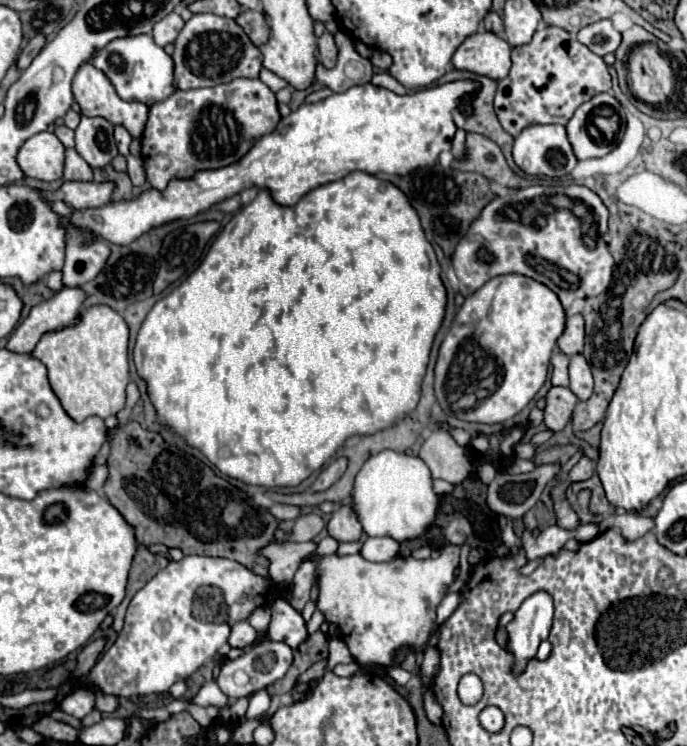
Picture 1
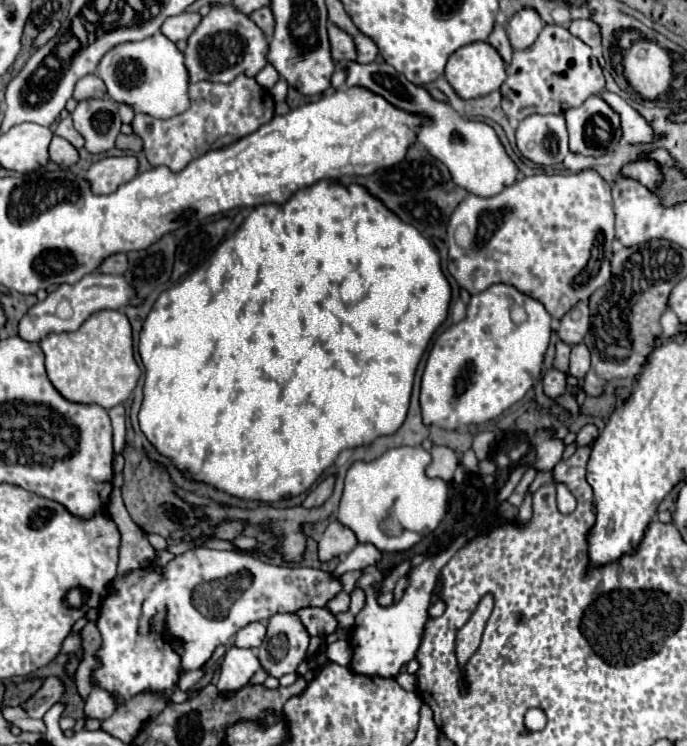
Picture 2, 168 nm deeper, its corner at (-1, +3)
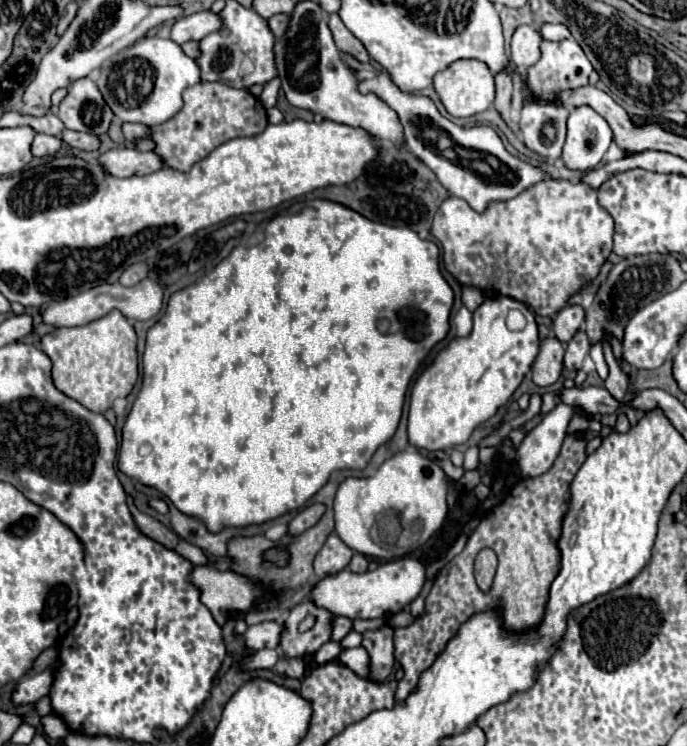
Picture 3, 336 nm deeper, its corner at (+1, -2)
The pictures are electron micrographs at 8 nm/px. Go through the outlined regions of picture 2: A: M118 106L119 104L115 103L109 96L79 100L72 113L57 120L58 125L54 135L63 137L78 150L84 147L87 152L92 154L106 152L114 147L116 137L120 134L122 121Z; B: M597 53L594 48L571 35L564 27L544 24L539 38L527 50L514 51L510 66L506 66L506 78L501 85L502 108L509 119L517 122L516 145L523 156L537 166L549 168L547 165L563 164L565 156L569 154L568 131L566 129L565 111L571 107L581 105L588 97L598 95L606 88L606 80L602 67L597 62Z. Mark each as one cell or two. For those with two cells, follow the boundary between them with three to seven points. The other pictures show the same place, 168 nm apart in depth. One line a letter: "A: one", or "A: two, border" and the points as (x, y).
A: two, border (69, 114), (72, 125), (84, 138), (84, 146)
B: two, border (563, 114), (533, 112), (517, 123)

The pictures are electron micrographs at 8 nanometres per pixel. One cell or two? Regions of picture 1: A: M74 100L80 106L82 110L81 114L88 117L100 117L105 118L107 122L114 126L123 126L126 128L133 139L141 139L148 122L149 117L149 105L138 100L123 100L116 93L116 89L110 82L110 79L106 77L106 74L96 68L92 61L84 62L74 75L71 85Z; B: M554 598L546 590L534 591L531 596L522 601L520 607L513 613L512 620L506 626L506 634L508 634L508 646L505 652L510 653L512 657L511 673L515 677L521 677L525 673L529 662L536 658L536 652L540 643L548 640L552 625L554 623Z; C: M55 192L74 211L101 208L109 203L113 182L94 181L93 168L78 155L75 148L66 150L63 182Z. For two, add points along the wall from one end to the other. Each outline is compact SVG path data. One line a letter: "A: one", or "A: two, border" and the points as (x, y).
A: one
B: one
C: two, border (63, 181), (78, 181), (93, 181)

